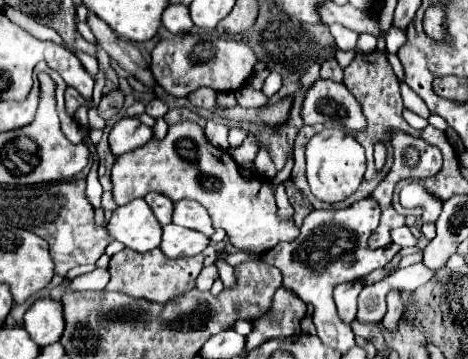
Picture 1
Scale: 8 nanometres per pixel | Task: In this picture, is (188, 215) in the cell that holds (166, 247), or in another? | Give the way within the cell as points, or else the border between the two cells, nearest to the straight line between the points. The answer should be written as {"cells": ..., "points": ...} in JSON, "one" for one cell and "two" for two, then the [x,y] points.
{"cells":"two","points":[[172,222],[175,223],[175,225],[184,228],[187,227],[187,229],[194,229],[195,231],[200,231],[201,233],[208,235],[210,238]]}

